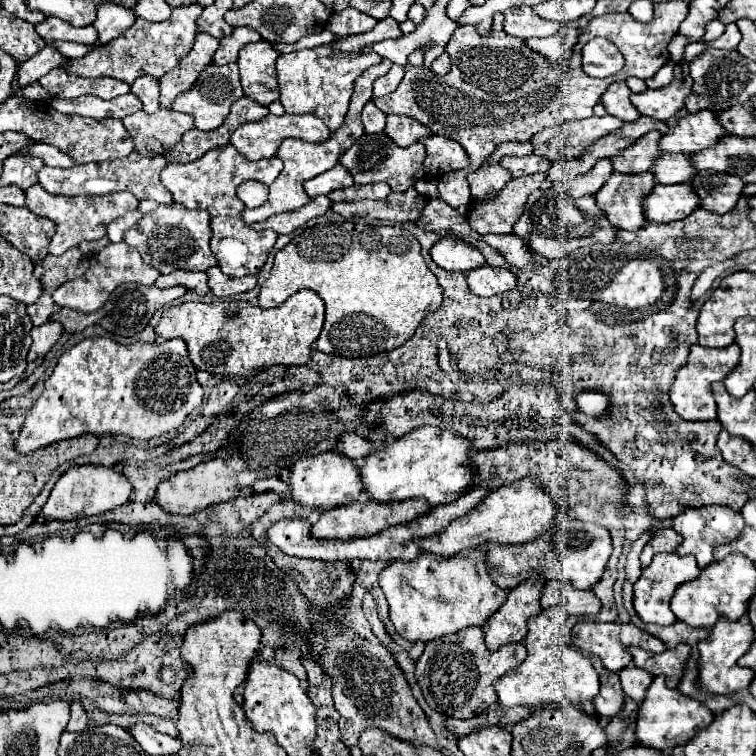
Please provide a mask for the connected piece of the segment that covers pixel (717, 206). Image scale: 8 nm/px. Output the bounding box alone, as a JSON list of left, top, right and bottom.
[689,170,745,214]

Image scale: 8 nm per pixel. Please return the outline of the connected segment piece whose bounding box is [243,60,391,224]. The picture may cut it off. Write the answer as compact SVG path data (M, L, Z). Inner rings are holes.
M383 60L381 64L367 68L367 72L363 72L363 74L357 78L357 82L355 82L355 92L353 92L353 96L351 96L351 104L349 104L349 112L347 112L347 116L345 116L345 122L343 122L343 126L341 126L339 130L335 130L335 132L327 138L327 142L309 144L309 142L305 142L305 140L287 138L287 140L279 146L277 156L283 160L285 168L283 168L283 172L277 176L277 180L271 184L267 202L265 202L263 206L255 208L255 210L243 210L243 220L245 220L247 224L265 220L265 218L269 218L269 216L273 216L273 214L297 210L297 208L301 208L301 206L305 206L305 204L309 202L310 197L303 189L303 182L309 180L309 178L313 178L313 176L317 176L317 174L321 174L321 172L325 172L325 170L329 170L329 168L333 168L333 166L339 162L341 154L343 154L345 150L349 150L349 146L363 134L361 110L363 110L363 106L371 100L373 82L375 82L379 76L387 74L389 68L391 68L391 62Z

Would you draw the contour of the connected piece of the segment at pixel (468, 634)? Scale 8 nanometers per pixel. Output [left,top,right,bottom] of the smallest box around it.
[415,628,525,718]

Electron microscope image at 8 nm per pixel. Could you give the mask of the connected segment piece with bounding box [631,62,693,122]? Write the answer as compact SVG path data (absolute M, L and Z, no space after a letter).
M679 62L675 64L673 82L659 90L645 90L641 94L631 94L631 102L643 116L651 116L655 120L669 120L683 108L687 94L691 92L693 78L689 76L689 64Z

